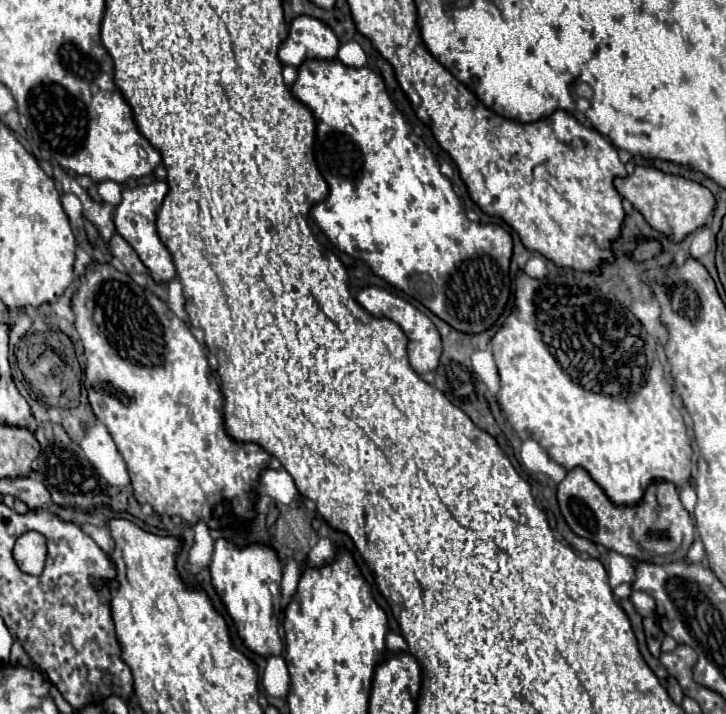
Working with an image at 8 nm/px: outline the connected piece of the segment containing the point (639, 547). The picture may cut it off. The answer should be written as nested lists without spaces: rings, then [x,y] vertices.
[[[574,468],[558,484],[558,504],[568,526],[582,538],[636,560],[668,564],[686,556],[694,540],[694,524],[672,482],[654,480],[636,506],[616,506],[584,468]]]

